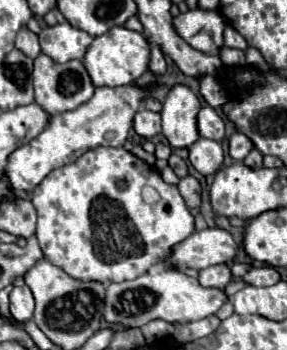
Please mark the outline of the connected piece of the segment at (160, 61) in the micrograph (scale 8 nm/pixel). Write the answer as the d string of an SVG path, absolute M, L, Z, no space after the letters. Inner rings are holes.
M151 45L151 63L149 63L149 69L155 73L155 75L161 75L165 73L165 55L161 51L159 45Z

